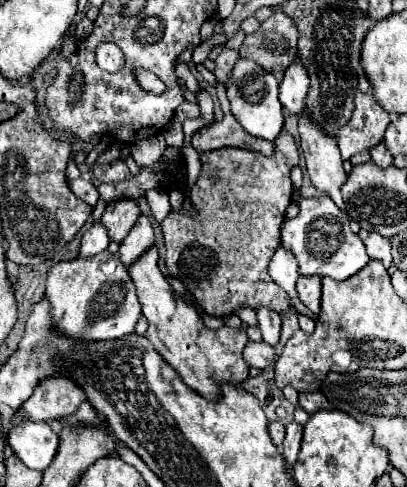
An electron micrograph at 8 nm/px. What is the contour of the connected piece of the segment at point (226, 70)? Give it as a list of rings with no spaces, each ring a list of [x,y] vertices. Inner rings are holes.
[[[224,49],[224,51],[218,55],[214,75],[216,75],[216,79],[218,79],[222,85],[226,85],[228,75],[232,75],[232,67],[236,65],[236,59],[238,59],[238,57],[240,57],[240,55],[238,55],[238,51],[234,51],[234,49]]]

